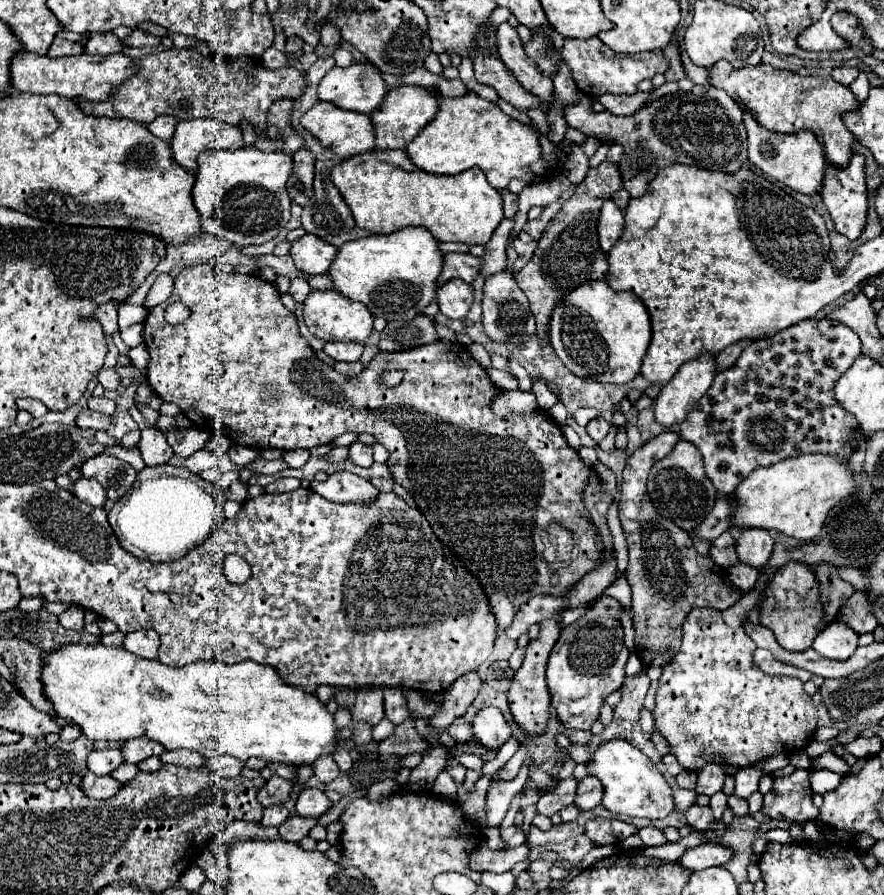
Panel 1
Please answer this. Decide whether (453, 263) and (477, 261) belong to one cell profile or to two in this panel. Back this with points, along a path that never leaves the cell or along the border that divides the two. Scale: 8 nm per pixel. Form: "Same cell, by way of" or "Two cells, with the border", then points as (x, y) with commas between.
Same cell, by way of (467, 258)

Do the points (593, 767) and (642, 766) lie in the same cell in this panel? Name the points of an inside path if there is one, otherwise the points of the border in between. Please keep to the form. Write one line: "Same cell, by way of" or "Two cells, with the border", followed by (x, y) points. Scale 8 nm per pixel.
Same cell, by way of (618, 767)

